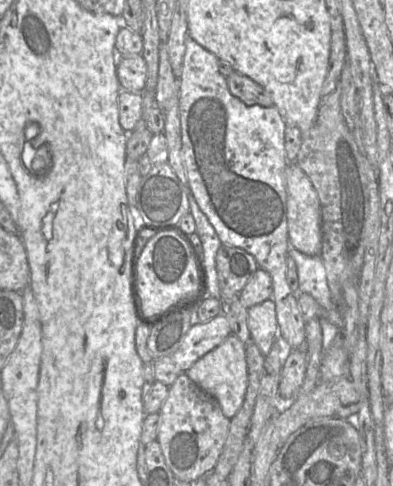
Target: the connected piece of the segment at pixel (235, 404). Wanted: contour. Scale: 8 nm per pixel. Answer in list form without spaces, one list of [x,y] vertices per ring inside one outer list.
[[[231,334],[222,344],[200,358],[184,373],[202,390],[215,398],[223,414],[232,419],[244,402],[248,385],[245,344],[236,335]]]

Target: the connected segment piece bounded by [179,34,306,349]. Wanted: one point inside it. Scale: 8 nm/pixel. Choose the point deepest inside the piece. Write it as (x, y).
(234, 155)

